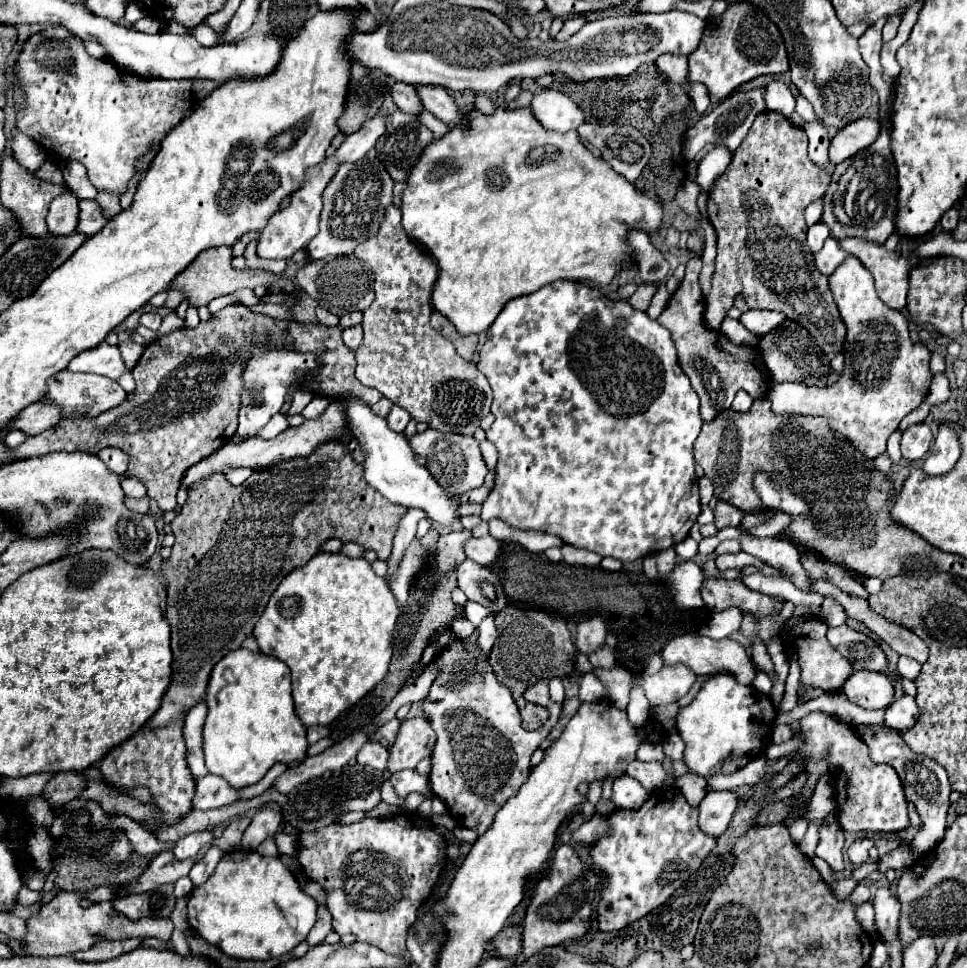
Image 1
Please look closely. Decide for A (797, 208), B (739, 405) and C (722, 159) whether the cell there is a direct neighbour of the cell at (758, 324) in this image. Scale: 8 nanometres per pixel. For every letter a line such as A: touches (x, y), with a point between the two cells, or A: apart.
A: touches (769, 310)
B: apart
C: apart

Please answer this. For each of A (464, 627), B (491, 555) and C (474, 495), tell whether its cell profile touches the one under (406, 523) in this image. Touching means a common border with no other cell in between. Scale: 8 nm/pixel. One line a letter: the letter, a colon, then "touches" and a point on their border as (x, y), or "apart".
A: apart
B: apart
C: apart

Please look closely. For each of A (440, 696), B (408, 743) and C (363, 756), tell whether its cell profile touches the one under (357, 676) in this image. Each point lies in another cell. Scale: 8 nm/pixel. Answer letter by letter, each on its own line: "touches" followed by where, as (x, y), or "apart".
A: apart
B: apart
C: apart

